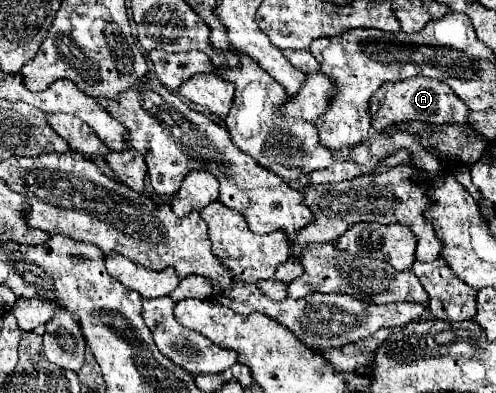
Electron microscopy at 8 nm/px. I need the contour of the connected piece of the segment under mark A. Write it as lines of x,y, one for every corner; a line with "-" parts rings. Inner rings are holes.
415,76
415,78
383,84
377,90
377,94
373,94
373,98
369,100
369,112
371,112
371,126
375,130
383,130
391,124
401,124
411,120
423,120
433,124
449,124
449,122
467,124
469,108
465,108
459,96
445,82
435,78

